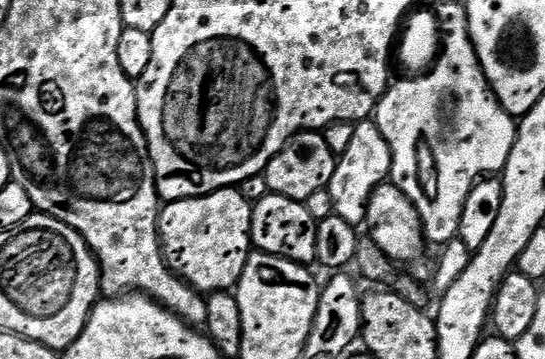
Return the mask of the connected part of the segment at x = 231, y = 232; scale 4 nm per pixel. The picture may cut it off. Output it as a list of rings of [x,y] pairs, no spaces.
[[[237,188],[162,205],[157,215],[157,236],[170,270],[202,295],[232,291],[251,253],[252,215],[251,203]]]

